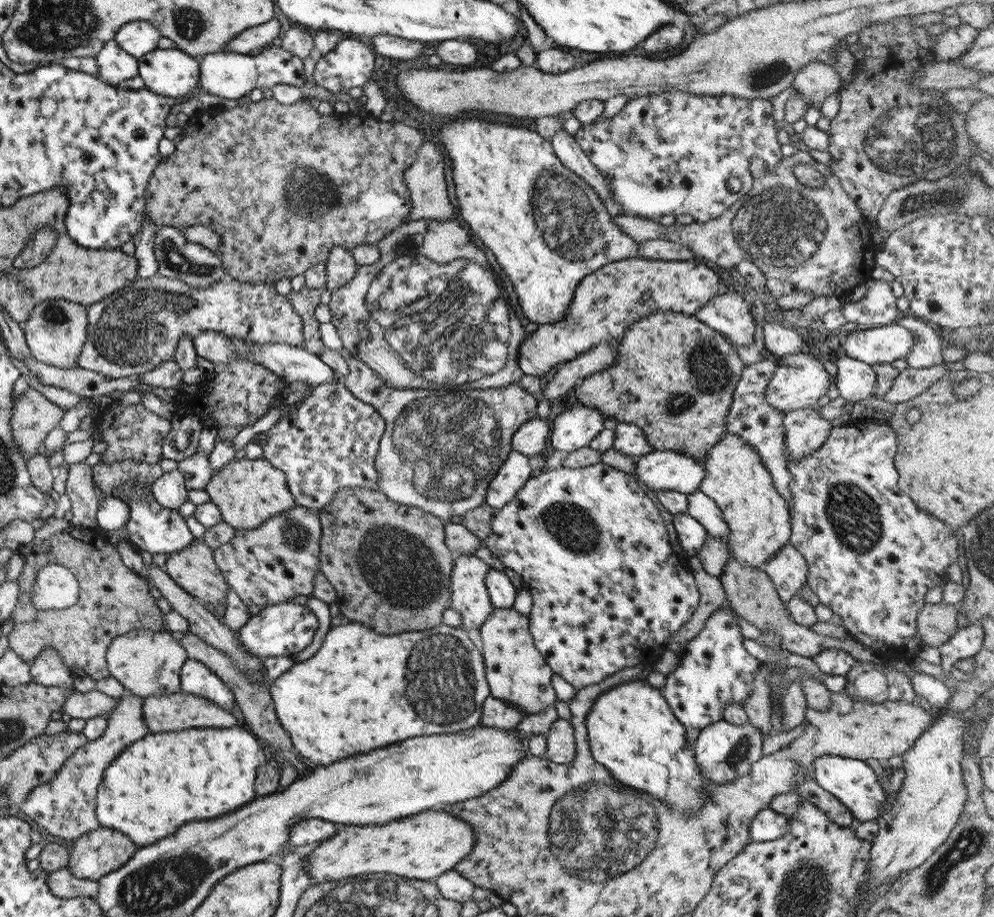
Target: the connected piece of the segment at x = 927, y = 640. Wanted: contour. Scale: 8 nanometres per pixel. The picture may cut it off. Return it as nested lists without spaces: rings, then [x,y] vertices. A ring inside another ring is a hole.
[[[939,602],[936,604],[925,603],[916,613],[915,626],[921,638],[922,647],[933,646],[938,648],[957,629],[957,607]]]

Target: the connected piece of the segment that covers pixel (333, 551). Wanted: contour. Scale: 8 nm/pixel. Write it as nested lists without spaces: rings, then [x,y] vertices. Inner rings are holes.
[[[343,487],[333,493],[331,500],[316,510],[320,522],[321,536],[319,539],[319,571],[331,583],[335,592],[335,602],[340,606],[343,612],[343,619],[353,620],[353,623],[359,623],[377,634],[395,634],[395,632],[413,632],[439,625],[441,614],[449,607],[449,585],[451,585],[451,568],[453,564],[453,554],[445,546],[443,523],[444,521],[425,512],[417,507],[402,505],[391,502],[383,493],[375,489],[366,489],[363,487]]]

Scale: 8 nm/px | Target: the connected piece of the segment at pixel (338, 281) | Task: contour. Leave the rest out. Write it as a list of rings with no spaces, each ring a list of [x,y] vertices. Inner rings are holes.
[[[333,246],[329,249],[327,260],[324,262],[326,270],[326,282],[324,288],[330,292],[349,282],[355,271],[357,264],[348,249],[342,246]]]

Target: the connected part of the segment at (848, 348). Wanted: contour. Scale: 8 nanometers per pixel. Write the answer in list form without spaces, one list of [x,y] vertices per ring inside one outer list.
[[[896,322],[879,328],[851,328],[844,341],[842,353],[869,366],[903,360],[912,348],[911,332]]]

